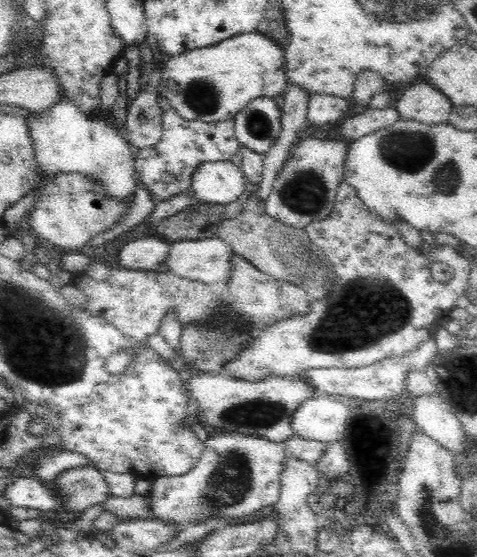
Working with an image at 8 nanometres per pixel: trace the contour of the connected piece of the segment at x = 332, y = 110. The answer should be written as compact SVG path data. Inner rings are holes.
M313 94L308 101L307 120L318 125L336 123L352 109L350 107L352 107L352 100L348 98Z

